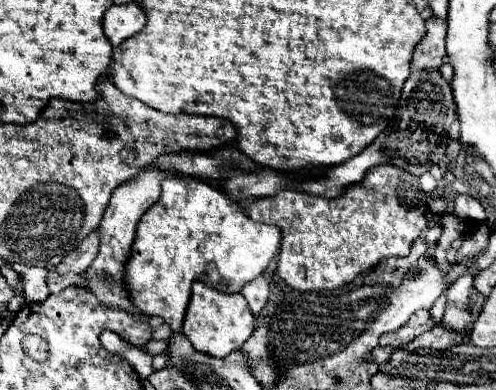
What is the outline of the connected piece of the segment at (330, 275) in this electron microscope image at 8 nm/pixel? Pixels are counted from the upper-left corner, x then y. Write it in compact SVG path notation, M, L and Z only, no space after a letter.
M378 165L370 169L360 183L350 185L340 197L320 197L310 195L300 189L278 191L278 195L256 199L250 205L248 217L252 221L278 225L282 229L282 247L278 257L278 275L298 291L324 291L338 289L354 277L374 265L378 265L386 257L408 255L410 243L420 237L426 229L428 219L428 195L420 189L418 177L396 167L396 165Z

